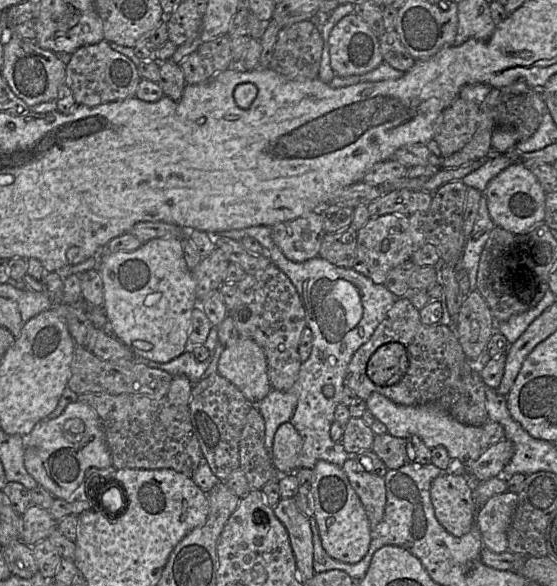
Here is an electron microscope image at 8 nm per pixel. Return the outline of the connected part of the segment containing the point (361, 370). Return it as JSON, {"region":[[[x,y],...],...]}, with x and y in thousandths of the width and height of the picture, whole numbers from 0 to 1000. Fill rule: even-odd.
{"region":[[[732,507],[715,509],[707,515],[666,577],[637,601],[619,635],[616,655],[652,684],[666,672],[679,671],[725,693],[794,689],[831,725],[860,729],[878,718],[871,696],[871,655],[837,611],[820,580],[811,546],[808,556],[788,551],[777,556],[758,553],[752,531]],[[697,585],[718,585],[725,590],[734,625],[715,654],[682,660],[661,645],[657,626],[668,604]]]}

